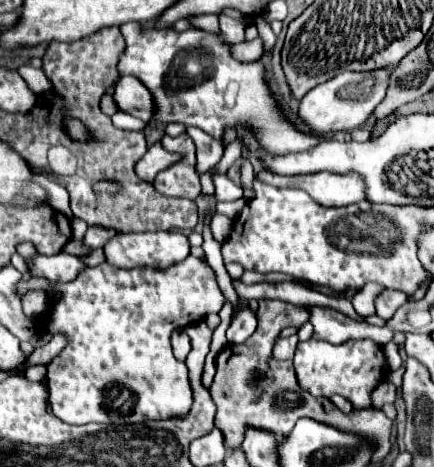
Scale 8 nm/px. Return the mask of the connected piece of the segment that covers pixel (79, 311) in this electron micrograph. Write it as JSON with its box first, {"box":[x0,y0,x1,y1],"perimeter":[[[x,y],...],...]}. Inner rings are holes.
{"box":[19,255,225,423],"perimeter":[[[187,255],[187,259],[179,261],[179,265],[169,265],[167,269],[151,269],[151,267],[143,267],[143,269],[111,269],[107,265],[97,265],[93,269],[83,269],[79,271],[79,275],[69,281],[69,283],[51,283],[43,277],[31,277],[31,279],[21,279],[19,285],[19,297],[23,297],[27,291],[37,289],[37,291],[57,291],[57,301],[49,303],[49,309],[45,315],[41,315],[41,319],[37,321],[37,331],[47,331],[51,335],[65,335],[67,337],[67,347],[47,365],[47,379],[49,379],[49,393],[51,393],[51,407],[53,413],[65,421],[65,423],[139,423],[141,417],[145,419],[167,419],[167,417],[175,417],[175,415],[183,415],[191,409],[193,403],[193,393],[191,393],[191,383],[187,377],[187,365],[177,361],[171,353],[171,333],[175,329],[179,329],[181,325],[187,325],[187,321],[203,321],[209,313],[219,313],[219,309],[225,303],[225,297],[215,281],[215,273],[211,271],[209,265],[205,265],[201,259]]]}

